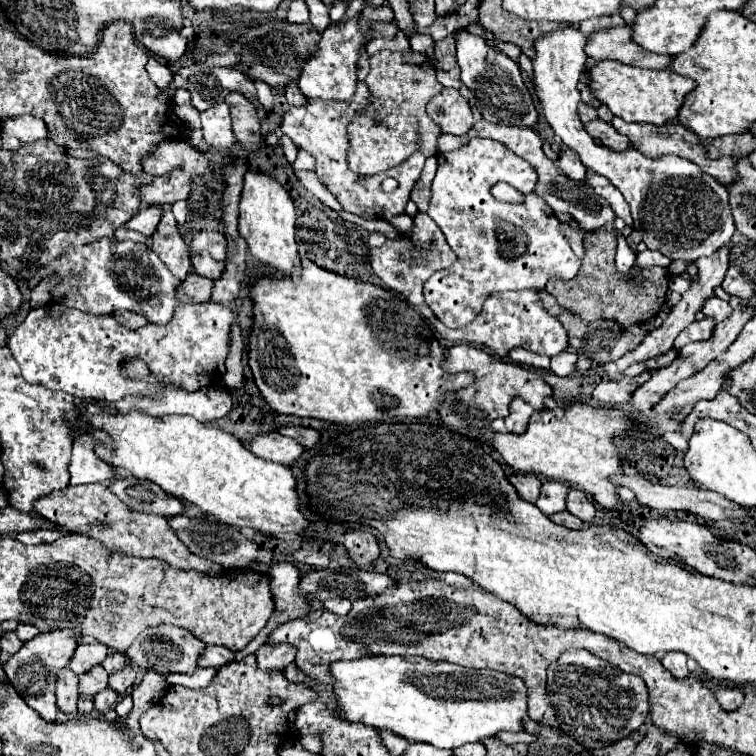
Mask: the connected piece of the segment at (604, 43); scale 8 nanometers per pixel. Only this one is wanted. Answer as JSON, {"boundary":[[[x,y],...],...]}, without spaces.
{"boundary":[[[612,26],[596,32],[586,44],[586,56],[592,60],[618,60],[630,66],[652,70],[666,70],[674,60],[670,56],[648,52],[636,44],[632,38],[632,26]]]}

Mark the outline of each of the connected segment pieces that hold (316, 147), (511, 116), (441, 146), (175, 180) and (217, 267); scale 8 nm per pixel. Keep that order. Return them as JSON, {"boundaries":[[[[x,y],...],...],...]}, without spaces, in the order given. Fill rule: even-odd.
{"boundaries":[[[[362,82],[362,86],[358,86],[356,90],[356,96],[354,96],[354,102],[346,102],[346,106],[338,106],[338,102],[318,102],[318,100],[310,100],[310,104],[302,106],[302,108],[290,108],[286,114],[284,114],[284,120],[282,120],[282,132],[292,138],[292,142],[310,152],[316,160],[316,174],[320,178],[320,182],[336,196],[336,200],[342,204],[344,210],[352,212],[352,214],[358,214],[362,218],[370,218],[370,220],[392,220],[394,216],[402,214],[408,202],[408,196],[414,188],[414,184],[418,182],[420,178],[420,172],[424,168],[424,160],[426,156],[416,150],[412,156],[405,160],[398,167],[390,168],[382,174],[374,174],[372,178],[370,176],[360,176],[356,172],[352,172],[348,168],[348,148],[350,148],[350,138],[348,138],[348,124],[354,116],[366,112],[370,106],[372,98],[370,98],[370,90],[366,86],[366,82]],[[384,178],[396,178],[400,182],[398,190],[392,192],[392,194],[384,194],[380,190],[380,184]]],[[[470,25],[466,30],[456,32],[456,54],[458,66],[462,70],[460,80],[472,90],[476,98],[476,106],[484,120],[502,122],[502,124],[518,124],[518,126],[534,126],[538,116],[532,102],[532,96],[520,76],[520,68],[514,60],[510,60],[502,52],[494,52],[484,38],[485,29],[482,25]]],[[[442,133],[437,141],[438,144],[438,154],[442,154],[445,152],[449,152],[454,150],[454,147],[458,148],[462,145],[462,137],[448,134],[448,133]]],[[[174,170],[174,174],[166,174],[160,178],[154,178],[152,184],[140,186],[140,204],[142,206],[164,206],[174,204],[178,200],[188,200],[192,186],[192,178],[188,174],[182,174]]],[[[202,252],[192,256],[192,266],[194,266],[194,270],[198,274],[202,274],[202,276],[206,276],[210,280],[218,280],[222,276],[224,268],[226,268],[224,262],[218,262],[218,260],[210,258],[210,254],[202,254]]]]}

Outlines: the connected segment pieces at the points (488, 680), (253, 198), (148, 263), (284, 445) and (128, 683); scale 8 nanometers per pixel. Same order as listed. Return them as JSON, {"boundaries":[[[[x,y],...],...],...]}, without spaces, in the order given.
{"boundaries":[[[[366,656],[366,658],[358,658],[358,660],[352,660],[352,662],[334,662],[330,666],[334,678],[336,678],[336,684],[332,688],[332,692],[336,694],[338,698],[338,708],[346,714],[346,718],[350,718],[350,722],[364,722],[368,726],[374,726],[374,728],[388,728],[400,736],[404,736],[406,740],[410,742],[428,742],[432,746],[438,746],[438,748],[458,748],[466,742],[478,742],[482,738],[490,738],[490,736],[496,736],[498,732],[522,732],[524,730],[524,720],[528,718],[528,688],[524,684],[522,678],[516,678],[516,676],[510,676],[510,674],[502,674],[502,672],[494,672],[494,670],[472,670],[472,668],[462,668],[458,664],[450,664],[450,662],[434,662],[434,660],[426,660],[422,656]]],[[[246,172],[244,190],[240,196],[238,232],[248,244],[248,252],[264,266],[288,276],[292,270],[300,270],[300,254],[296,242],[296,212],[290,194],[270,176],[260,172]]],[[[102,238],[78,250],[68,250],[58,262],[50,262],[50,266],[42,268],[42,272],[38,272],[28,286],[34,288],[38,280],[56,272],[62,276],[62,284],[54,288],[54,302],[70,308],[82,308],[88,314],[104,316],[124,308],[146,316],[148,322],[168,324],[174,310],[182,306],[180,298],[176,296],[182,280],[172,276],[160,256],[154,254],[146,244]]],[[[278,432],[256,436],[248,446],[256,456],[270,462],[286,464],[286,466],[296,464],[296,460],[304,454],[304,446],[300,446],[296,440],[282,436]]],[[[128,664],[124,670],[120,670],[116,674],[110,674],[110,684],[108,686],[122,696],[134,686],[134,680],[136,680],[136,670]]]]}

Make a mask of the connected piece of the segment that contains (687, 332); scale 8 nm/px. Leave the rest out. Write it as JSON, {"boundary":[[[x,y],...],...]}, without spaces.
{"boundary":[[[702,318],[702,320],[692,322],[688,328],[684,328],[684,330],[678,334],[678,338],[676,338],[676,342],[674,342],[674,348],[680,350],[682,346],[686,346],[686,344],[690,344],[690,342],[712,338],[714,326],[716,326],[716,322],[714,322],[712,318]]]}

